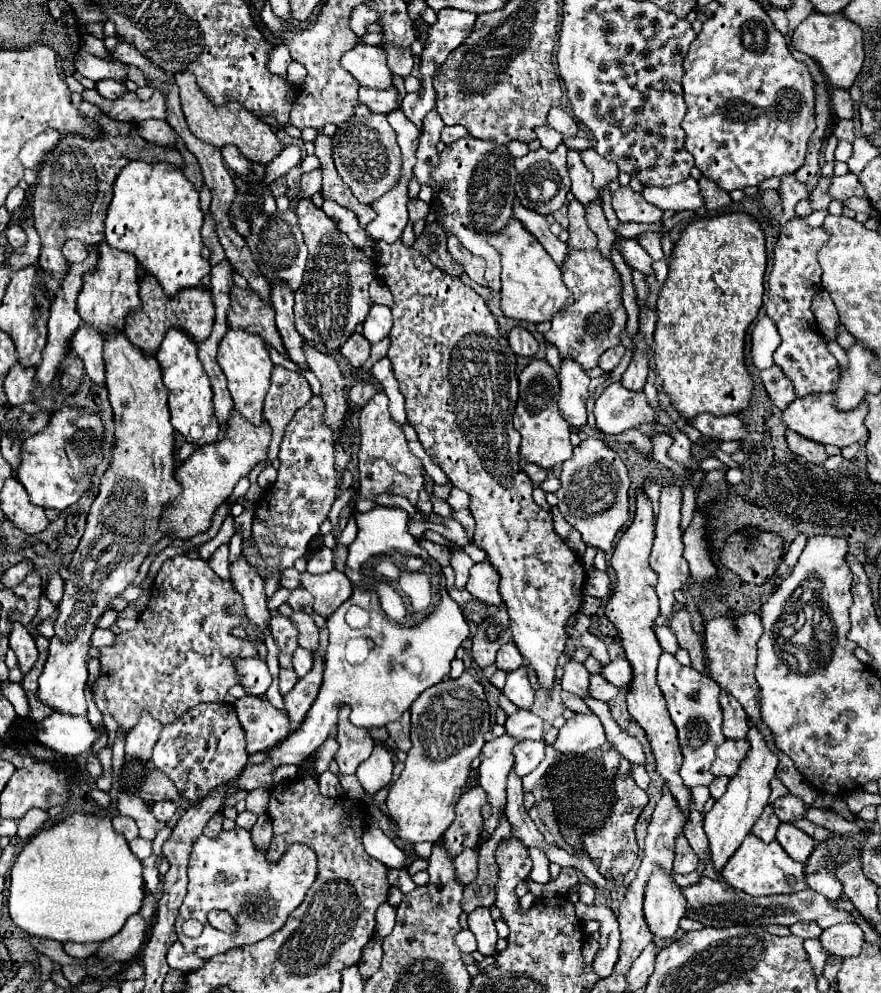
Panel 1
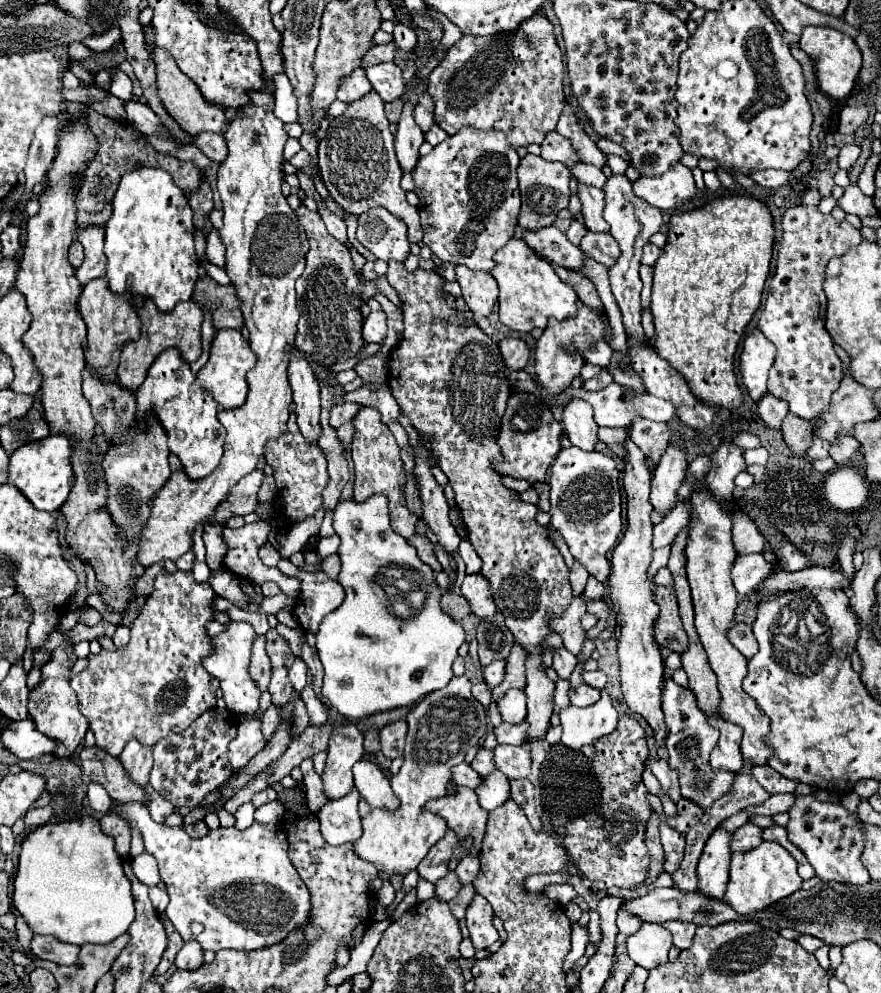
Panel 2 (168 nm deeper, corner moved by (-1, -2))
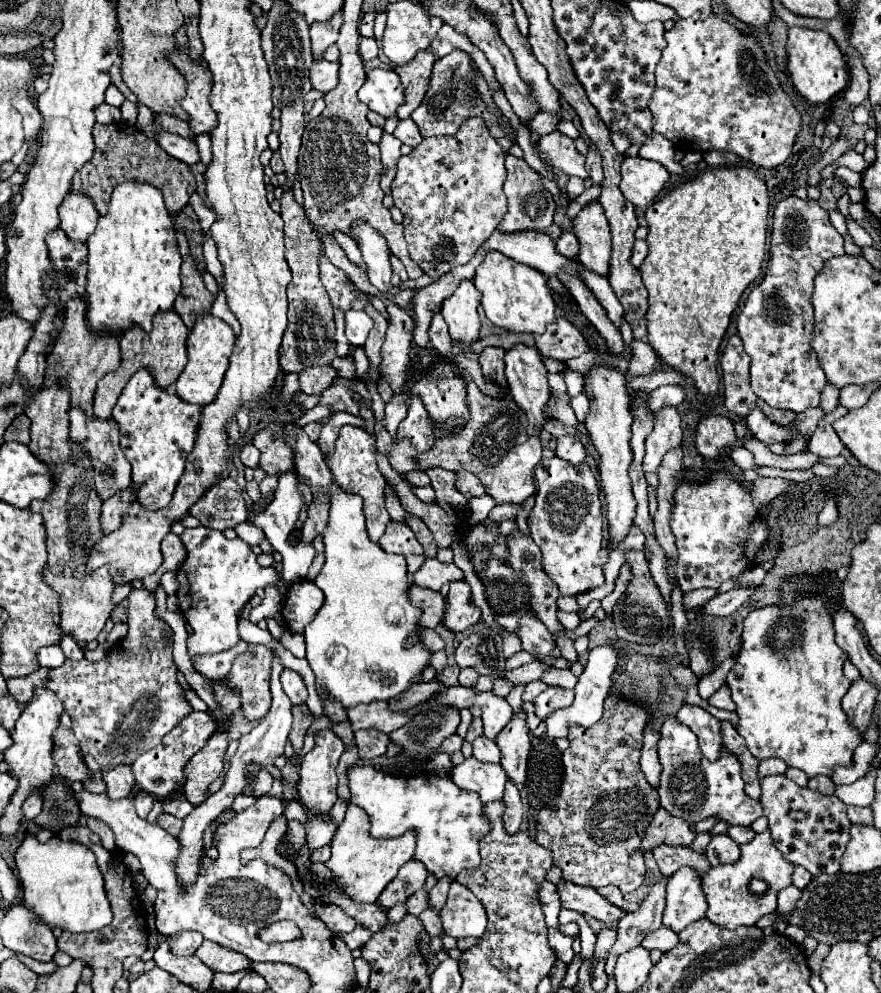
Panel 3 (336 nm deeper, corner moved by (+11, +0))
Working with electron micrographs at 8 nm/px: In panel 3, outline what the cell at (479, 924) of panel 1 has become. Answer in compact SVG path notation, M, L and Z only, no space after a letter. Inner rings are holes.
M462 884L450 886L448 904L442 908L444 932L454 938L480 938L486 932L486 912L482 902Z

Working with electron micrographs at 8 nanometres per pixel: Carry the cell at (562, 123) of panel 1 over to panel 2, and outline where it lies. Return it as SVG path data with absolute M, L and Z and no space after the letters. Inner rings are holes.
M580 164L580 166L576 166L576 170L572 170L572 174L576 176L576 180L580 184L594 186L594 188L602 188L606 182L606 176L602 172L598 172L598 168L592 164Z

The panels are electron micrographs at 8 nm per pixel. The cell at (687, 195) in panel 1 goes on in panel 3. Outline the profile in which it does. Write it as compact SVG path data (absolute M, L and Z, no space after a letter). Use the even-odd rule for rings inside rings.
M640 156L624 158L620 190L624 198L634 206L648 208L648 204L656 200L668 180L670 172L660 162L644 160Z

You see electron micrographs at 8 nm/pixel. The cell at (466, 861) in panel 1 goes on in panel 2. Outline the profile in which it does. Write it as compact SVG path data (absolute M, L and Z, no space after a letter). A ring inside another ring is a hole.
M448 872L444 878L440 878L434 884L434 894L436 898L440 898L442 902L450 902L458 892L460 892L460 882L456 882L456 872Z

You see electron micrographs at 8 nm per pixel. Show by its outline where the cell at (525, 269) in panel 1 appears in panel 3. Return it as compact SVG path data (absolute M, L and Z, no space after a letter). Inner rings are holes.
M488 252L484 256L484 262L476 268L474 284L482 292L486 318L504 330L540 334L546 324L556 320L556 302L546 284L546 276L530 266L510 260L502 252Z

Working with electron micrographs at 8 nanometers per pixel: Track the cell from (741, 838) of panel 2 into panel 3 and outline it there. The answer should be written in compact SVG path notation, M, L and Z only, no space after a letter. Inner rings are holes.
M718 834L710 840L708 844L708 862L712 866L716 864L732 864L736 862L740 856L740 846L736 842L732 842L732 838L728 834Z

